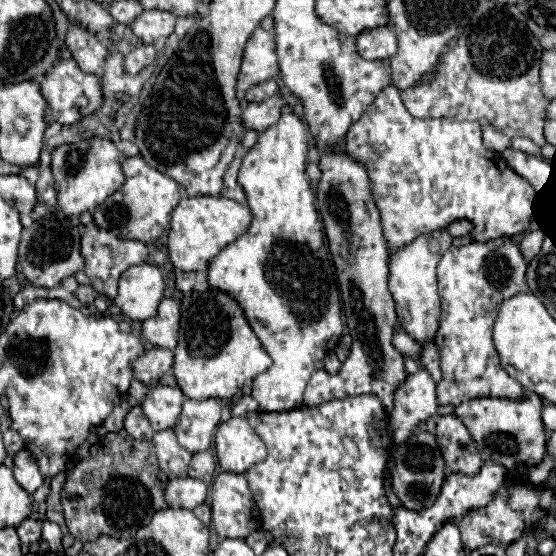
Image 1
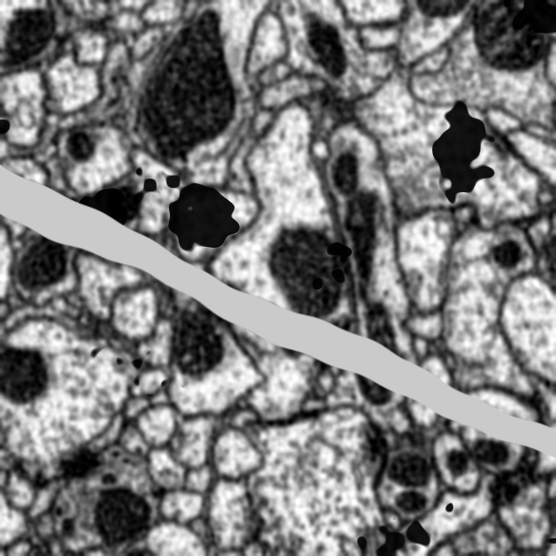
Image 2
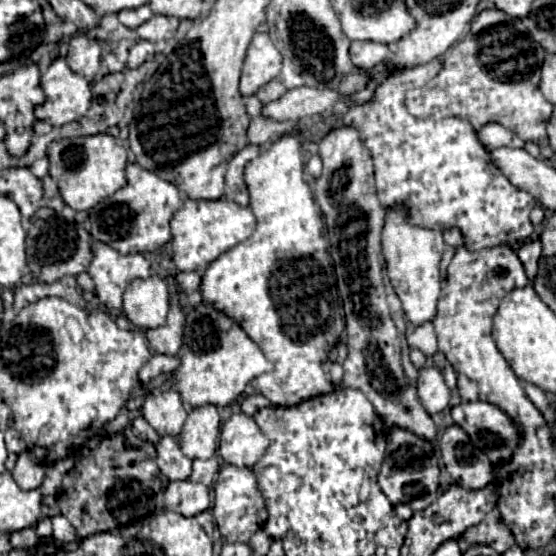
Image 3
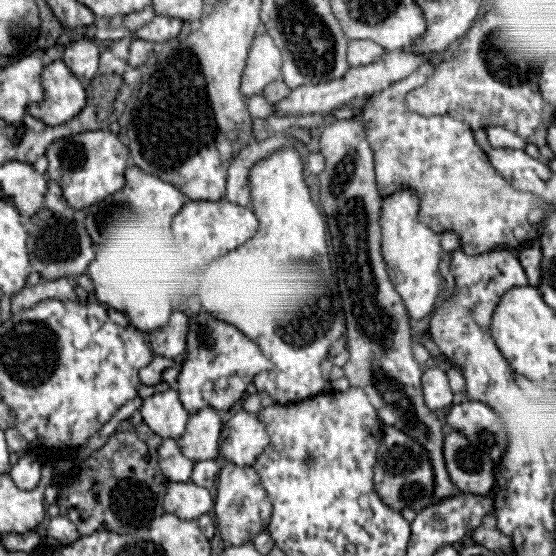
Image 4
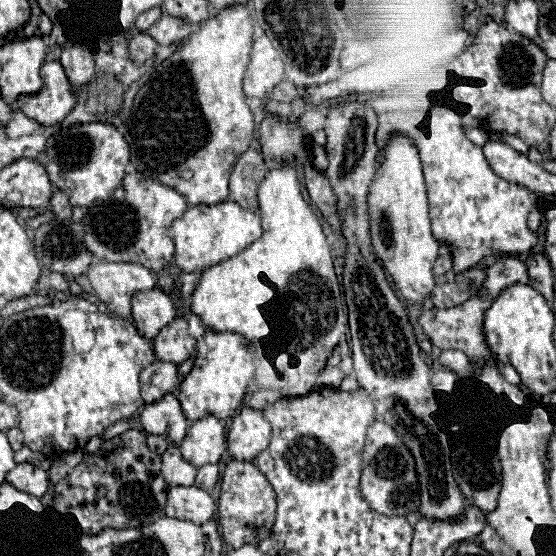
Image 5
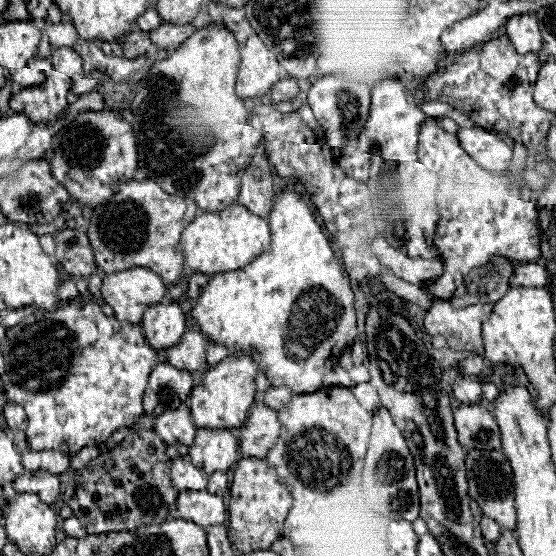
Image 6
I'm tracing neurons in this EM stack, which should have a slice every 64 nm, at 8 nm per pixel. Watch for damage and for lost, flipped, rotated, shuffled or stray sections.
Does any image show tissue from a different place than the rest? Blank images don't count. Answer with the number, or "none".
none

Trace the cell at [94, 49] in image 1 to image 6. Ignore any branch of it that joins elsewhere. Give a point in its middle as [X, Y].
[68, 64]

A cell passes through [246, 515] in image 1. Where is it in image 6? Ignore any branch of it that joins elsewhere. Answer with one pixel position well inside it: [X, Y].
[260, 501]

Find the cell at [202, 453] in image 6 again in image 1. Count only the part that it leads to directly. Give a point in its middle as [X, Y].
[200, 418]

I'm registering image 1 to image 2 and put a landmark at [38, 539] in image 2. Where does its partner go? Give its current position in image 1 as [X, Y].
[46, 521]

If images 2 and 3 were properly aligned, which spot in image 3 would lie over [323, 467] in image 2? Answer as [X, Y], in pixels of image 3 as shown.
[329, 454]

